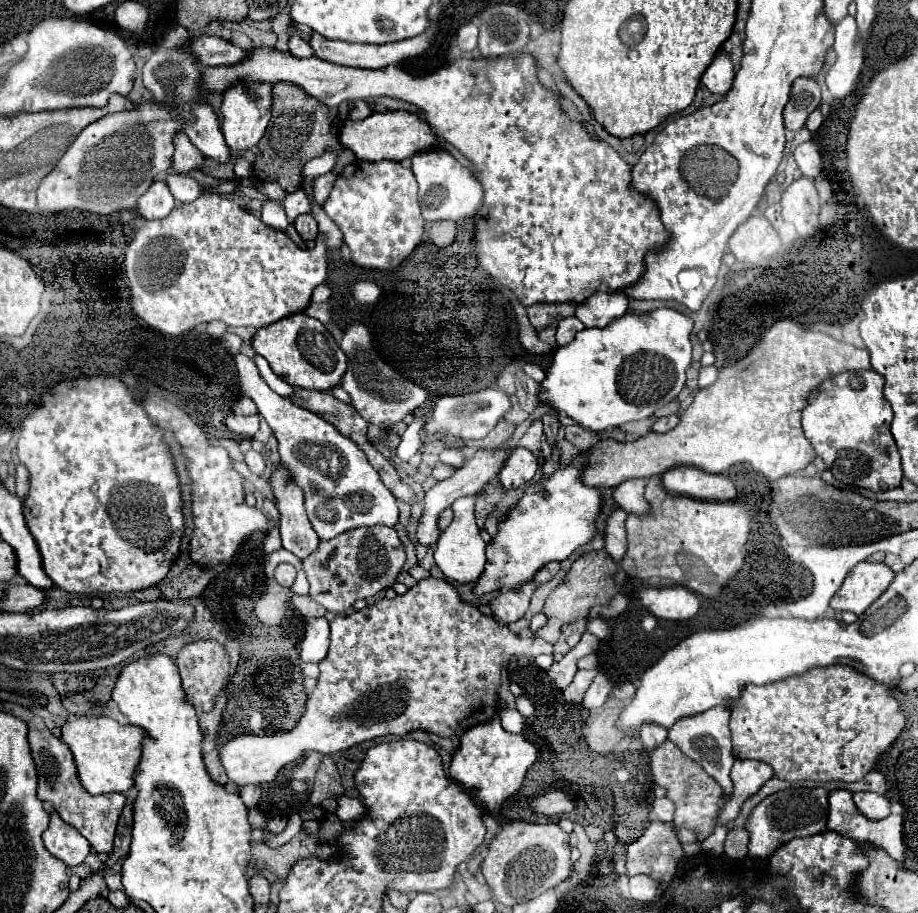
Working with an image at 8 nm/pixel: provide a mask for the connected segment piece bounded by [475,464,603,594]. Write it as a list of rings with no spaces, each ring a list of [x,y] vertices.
[[[569,464],[559,468],[549,480],[541,480],[527,488],[519,504],[509,512],[507,520],[499,524],[497,538],[487,546],[485,572],[477,580],[475,592],[485,594],[497,588],[517,588],[531,580],[533,574],[551,560],[565,560],[577,548],[589,544],[597,534],[597,518],[603,502],[599,488],[587,486],[581,480],[583,464]]]

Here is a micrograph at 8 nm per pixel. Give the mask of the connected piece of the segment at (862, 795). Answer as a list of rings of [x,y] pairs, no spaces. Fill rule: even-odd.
[[[855,792],[853,798],[859,800],[859,810],[871,820],[887,818],[891,814],[889,812],[889,800],[885,796],[879,796],[875,792]]]

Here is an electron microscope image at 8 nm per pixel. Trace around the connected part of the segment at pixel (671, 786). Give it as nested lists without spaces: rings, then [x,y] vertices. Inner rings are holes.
[[[669,740],[665,744],[661,744],[657,750],[647,752],[647,754],[649,754],[649,766],[651,766],[651,774],[653,774],[655,784],[665,788],[667,798],[675,804],[675,820],[673,820],[675,826],[677,828],[691,828],[691,830],[699,832],[701,838],[707,838],[713,830],[713,820],[717,816],[717,810],[721,808],[719,806],[721,786],[713,780],[713,792],[705,790],[711,784],[707,772],[699,764],[695,764],[689,756],[685,756]]]

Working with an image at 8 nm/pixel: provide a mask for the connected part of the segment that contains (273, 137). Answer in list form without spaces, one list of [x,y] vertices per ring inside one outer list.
[[[293,84],[273,86],[273,116],[259,146],[253,172],[261,182],[277,182],[287,192],[297,192],[303,184],[303,166],[321,156],[325,150],[339,150],[339,128],[347,120],[347,106],[327,108],[319,100],[307,96],[303,88]]]

